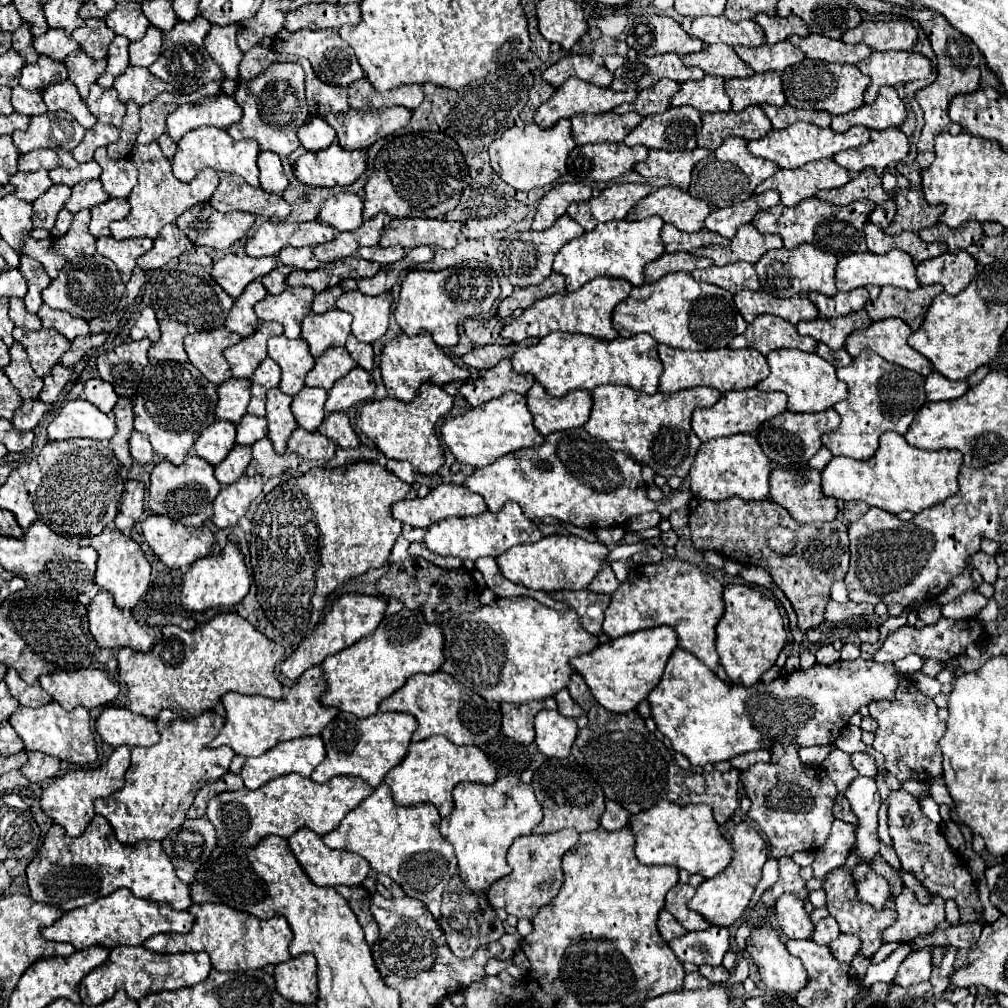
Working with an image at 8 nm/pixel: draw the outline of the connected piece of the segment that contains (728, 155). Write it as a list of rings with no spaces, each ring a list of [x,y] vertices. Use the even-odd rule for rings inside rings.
[[[727,138],[711,158],[701,160],[693,168],[693,178],[689,186],[689,194],[707,202],[715,208],[725,208],[729,204],[737,204],[743,200],[749,200],[755,192],[755,188],[769,176],[777,172],[777,164],[771,160],[763,160],[747,152],[747,140],[743,138]]]

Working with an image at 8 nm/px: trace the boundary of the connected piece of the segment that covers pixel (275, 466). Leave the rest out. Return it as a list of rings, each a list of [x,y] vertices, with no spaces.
[[[263,438],[259,442],[253,444],[253,462],[249,464],[247,474],[261,474],[263,478],[273,478],[273,476],[281,476],[287,470],[297,470],[299,466],[299,456],[295,456],[295,452],[285,452],[283,456],[275,454],[273,444],[269,438]]]

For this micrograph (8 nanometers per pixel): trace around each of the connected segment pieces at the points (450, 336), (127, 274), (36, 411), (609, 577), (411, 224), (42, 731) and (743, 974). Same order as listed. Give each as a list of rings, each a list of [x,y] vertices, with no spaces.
[[[479,262],[457,264],[441,272],[409,270],[401,284],[401,296],[395,308],[395,318],[407,336],[415,336],[427,330],[433,336],[435,344],[439,344],[441,348],[451,348],[459,342],[457,322],[491,310],[497,296],[499,280],[493,268],[481,270]]]
[[[103,236],[97,240],[97,252],[109,258],[119,274],[121,280],[127,282],[131,278],[131,272],[135,268],[135,262],[139,256],[143,256],[147,250],[151,250],[153,240],[149,238],[127,238],[127,240],[115,240],[111,236]]]
[[[23,400],[23,404],[15,410],[13,426],[21,432],[35,430],[35,426],[41,422],[41,418],[49,412],[49,404],[43,404],[41,400]]]
[[[603,566],[601,572],[595,576],[595,580],[591,580],[589,584],[589,590],[599,592],[599,594],[613,594],[617,588],[619,588],[619,580],[615,578],[609,566]]]
[[[391,218],[383,230],[381,246],[399,244],[403,248],[415,246],[441,246],[455,248],[457,232],[461,230],[461,222],[437,220],[437,218]]]
[[[55,700],[39,708],[19,706],[11,714],[9,722],[25,742],[25,750],[39,750],[43,754],[51,754],[51,756],[57,756],[59,760],[79,764],[79,766],[85,766],[97,760],[97,746],[95,746],[95,736],[89,724],[89,710],[85,710],[83,706],[73,708],[71,712],[63,710]]]
[[[740,958],[735,966],[735,972],[728,980],[721,983],[721,986],[732,986],[734,984],[742,983],[749,975],[749,964],[744,958]]]

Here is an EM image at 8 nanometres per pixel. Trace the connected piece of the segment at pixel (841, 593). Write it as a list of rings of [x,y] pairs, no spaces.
[[[839,580],[831,586],[831,600],[835,602],[849,602],[849,596],[847,596],[847,588],[845,588],[845,582]]]

